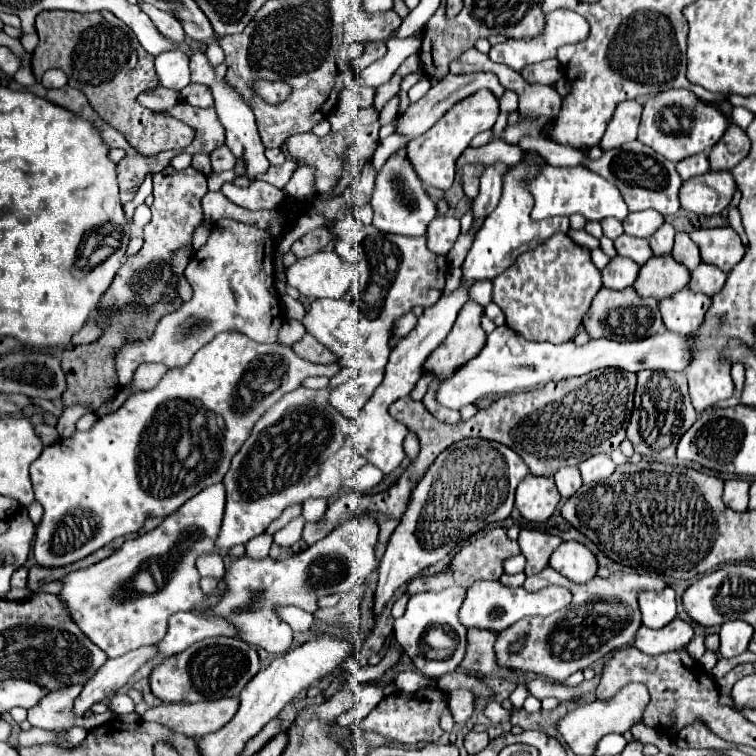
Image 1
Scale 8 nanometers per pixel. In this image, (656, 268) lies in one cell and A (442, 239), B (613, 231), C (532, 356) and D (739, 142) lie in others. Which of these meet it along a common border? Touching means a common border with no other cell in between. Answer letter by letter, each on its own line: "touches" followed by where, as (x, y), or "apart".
A: apart
B: apart
C: apart
D: apart

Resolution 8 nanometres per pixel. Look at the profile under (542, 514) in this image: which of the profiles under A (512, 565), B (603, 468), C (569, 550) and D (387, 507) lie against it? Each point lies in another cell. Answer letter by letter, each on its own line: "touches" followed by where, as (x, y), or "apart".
A: apart
B: apart
C: apart
D: touches (541, 476)

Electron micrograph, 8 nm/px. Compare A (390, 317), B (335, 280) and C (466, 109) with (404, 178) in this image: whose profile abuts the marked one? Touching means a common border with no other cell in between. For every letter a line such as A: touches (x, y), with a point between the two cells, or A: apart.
A: touches (394, 233)
B: apart
C: touches (413, 168)

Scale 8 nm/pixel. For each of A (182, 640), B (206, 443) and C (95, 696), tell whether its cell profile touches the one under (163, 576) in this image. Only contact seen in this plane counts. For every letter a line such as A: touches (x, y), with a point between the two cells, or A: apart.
A: touches (171, 616)
B: touches (192, 497)
C: touches (132, 650)

